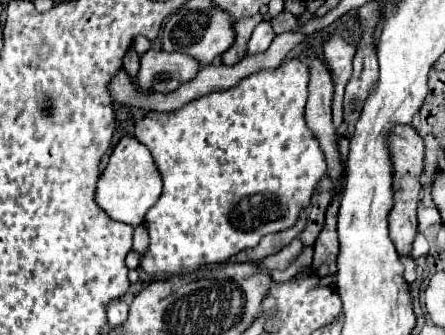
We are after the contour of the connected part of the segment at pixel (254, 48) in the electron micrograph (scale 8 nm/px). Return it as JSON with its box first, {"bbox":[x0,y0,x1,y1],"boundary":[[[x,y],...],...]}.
{"bbox":[246,22,274,56],"boundary":[[[260,22],[260,24],[254,28],[254,32],[252,32],[250,40],[248,40],[246,54],[250,56],[250,54],[266,52],[272,40],[274,40],[274,32],[272,32],[272,28],[270,28],[270,22]]]}

